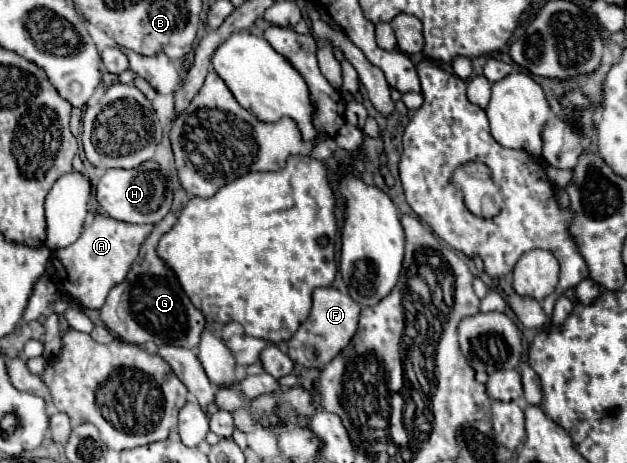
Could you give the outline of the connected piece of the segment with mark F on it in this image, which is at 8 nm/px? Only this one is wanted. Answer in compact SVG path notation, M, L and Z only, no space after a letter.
M315 288L313 306L309 318L301 324L295 336L289 340L289 358L305 368L325 368L353 338L359 320L359 304L349 294L341 294L337 288Z

